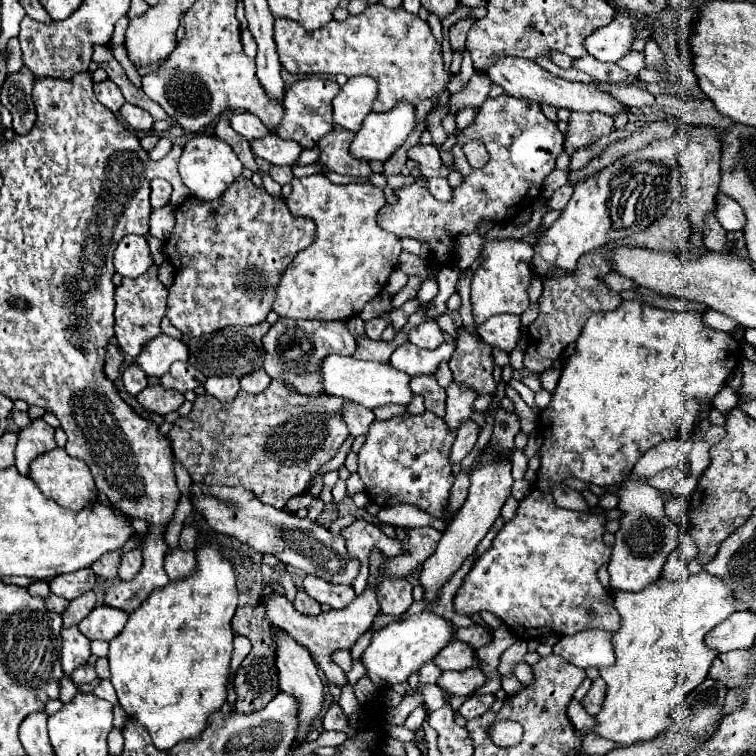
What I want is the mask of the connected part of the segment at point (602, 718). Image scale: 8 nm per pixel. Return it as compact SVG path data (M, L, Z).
M607 565L598 570L598 578L610 588L614 608L622 620L614 634L616 664L598 668L608 690L602 710L594 716L596 726L590 732L612 740L616 748L624 748L652 740L674 724L672 710L708 676L716 658L716 652L704 646L704 636L736 608L730 590L708 572L690 574L678 582L658 578L640 592L616 592L610 586Z

